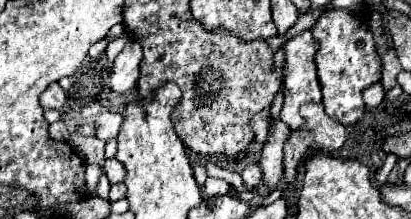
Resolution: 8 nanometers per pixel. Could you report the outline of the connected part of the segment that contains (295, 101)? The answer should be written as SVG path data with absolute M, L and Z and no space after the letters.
M306 30L298 36L294 36L292 40L288 40L284 44L284 54L286 54L286 68L284 68L284 106L280 112L280 118L284 114L284 122L290 126L290 130L302 130L304 128L304 118L300 116L300 106L306 102L320 102L322 100L322 88L320 88L320 80L316 64L314 64L314 56L318 50L318 42L316 42L312 32Z

